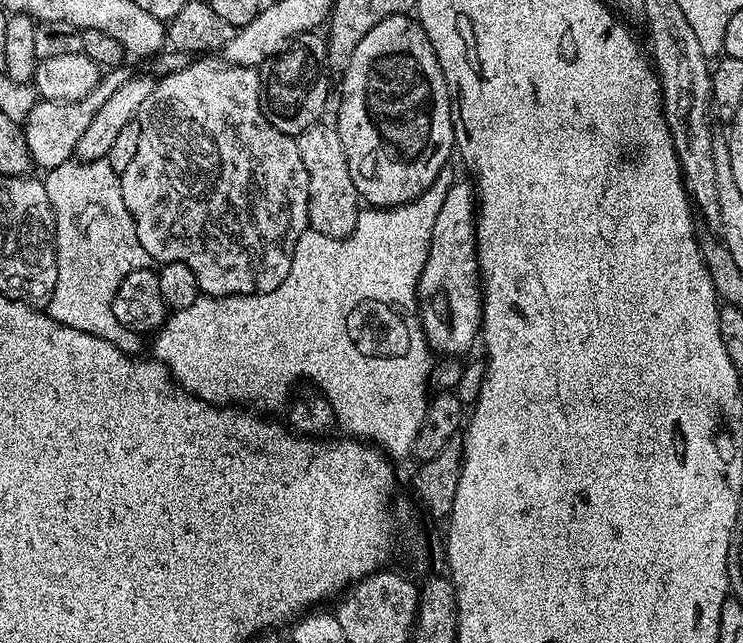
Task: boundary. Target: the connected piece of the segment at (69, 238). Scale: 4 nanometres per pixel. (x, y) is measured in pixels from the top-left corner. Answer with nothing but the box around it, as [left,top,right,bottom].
[43,158,153,353]

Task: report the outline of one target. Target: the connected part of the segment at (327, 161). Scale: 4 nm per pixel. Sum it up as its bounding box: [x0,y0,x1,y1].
[295,122,362,240]

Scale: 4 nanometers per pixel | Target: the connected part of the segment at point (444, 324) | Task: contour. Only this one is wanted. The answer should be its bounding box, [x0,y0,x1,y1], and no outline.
[416,178,484,358]

